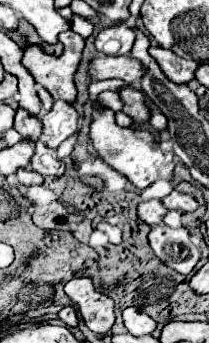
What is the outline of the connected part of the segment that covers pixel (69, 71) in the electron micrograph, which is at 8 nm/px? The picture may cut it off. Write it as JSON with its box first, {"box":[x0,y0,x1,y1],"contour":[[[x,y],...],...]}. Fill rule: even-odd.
{"box":[23,33,83,103],"contour":[[[61,33],[59,39],[65,49],[59,57],[47,55],[39,45],[25,43],[23,45],[23,65],[33,75],[35,83],[45,87],[53,99],[63,99],[67,103],[75,103],[77,99],[77,87],[75,87],[75,71],[81,61],[83,51],[83,37],[77,33]]]}

